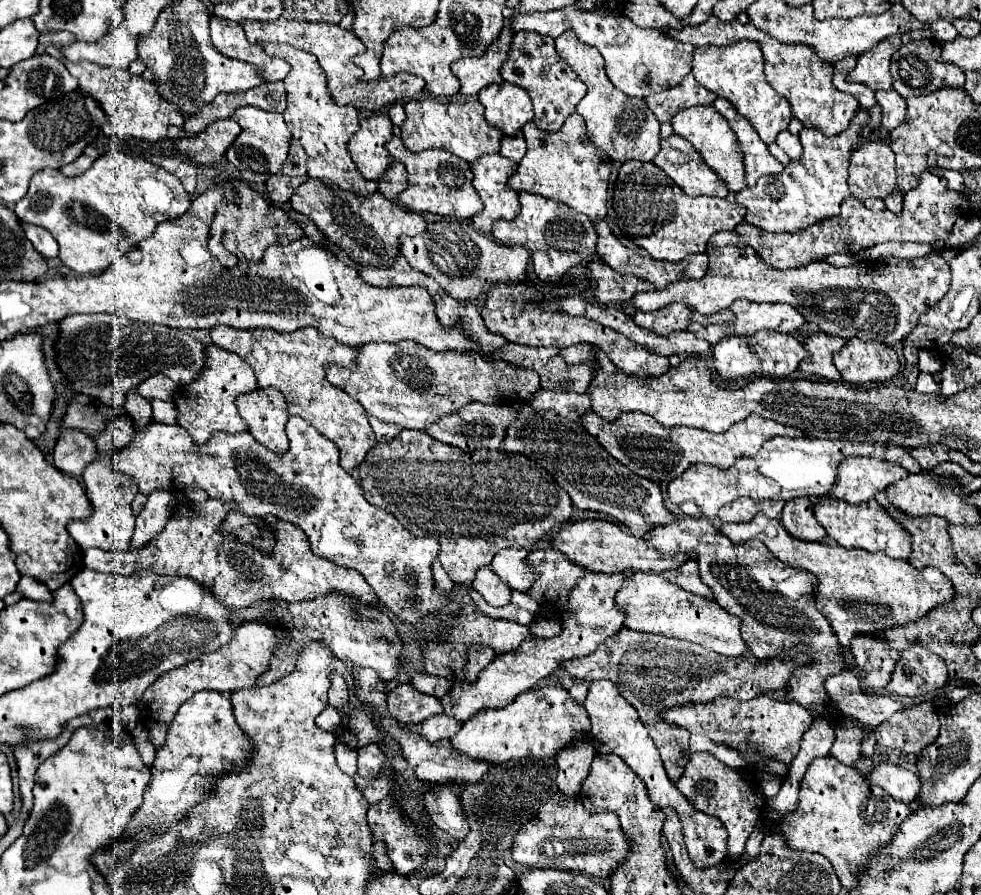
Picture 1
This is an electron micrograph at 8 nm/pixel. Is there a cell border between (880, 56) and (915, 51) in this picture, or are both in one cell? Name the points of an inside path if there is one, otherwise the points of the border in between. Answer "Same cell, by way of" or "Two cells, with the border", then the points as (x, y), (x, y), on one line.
Two cells, with the border (893, 89), (893, 80), (891, 77), (890, 70), (893, 51), (896, 51), (899, 47), (909, 44), (914, 40), (934, 39)

